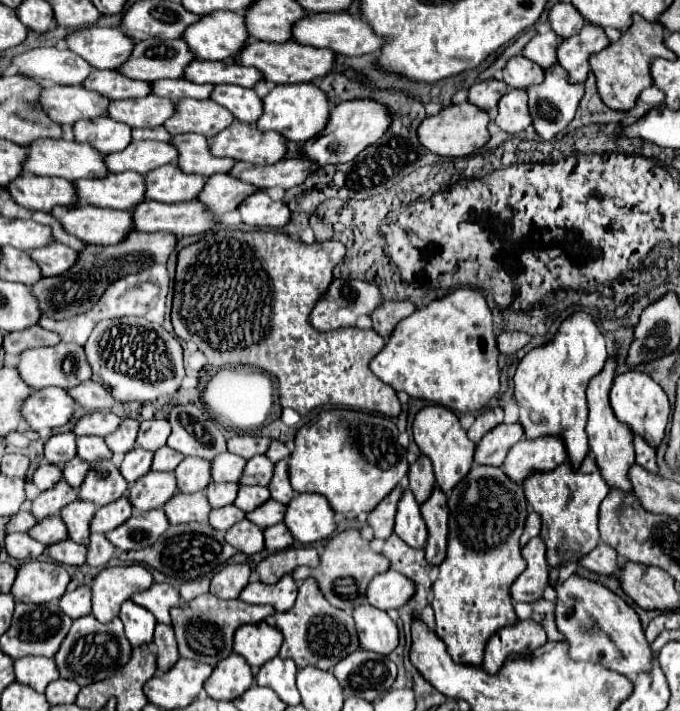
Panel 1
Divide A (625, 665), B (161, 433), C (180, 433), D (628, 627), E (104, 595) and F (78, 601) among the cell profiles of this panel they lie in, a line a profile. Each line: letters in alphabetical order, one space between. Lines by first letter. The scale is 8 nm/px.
A D
B
C
E
F

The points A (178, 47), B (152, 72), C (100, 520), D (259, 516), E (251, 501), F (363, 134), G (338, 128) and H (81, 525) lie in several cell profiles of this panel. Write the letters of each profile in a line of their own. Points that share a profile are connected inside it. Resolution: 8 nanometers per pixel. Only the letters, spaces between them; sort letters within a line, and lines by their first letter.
A B
C
D
E
F G
H

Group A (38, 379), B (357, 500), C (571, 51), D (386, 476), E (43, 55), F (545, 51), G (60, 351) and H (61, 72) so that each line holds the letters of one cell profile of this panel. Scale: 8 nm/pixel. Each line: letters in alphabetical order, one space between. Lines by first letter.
A G
B D
C
E H
F

